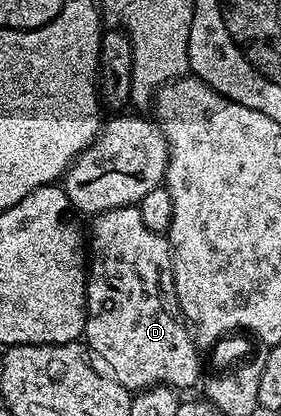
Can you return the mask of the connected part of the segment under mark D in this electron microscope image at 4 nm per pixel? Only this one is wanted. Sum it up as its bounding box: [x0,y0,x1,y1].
[83,206,203,390]

